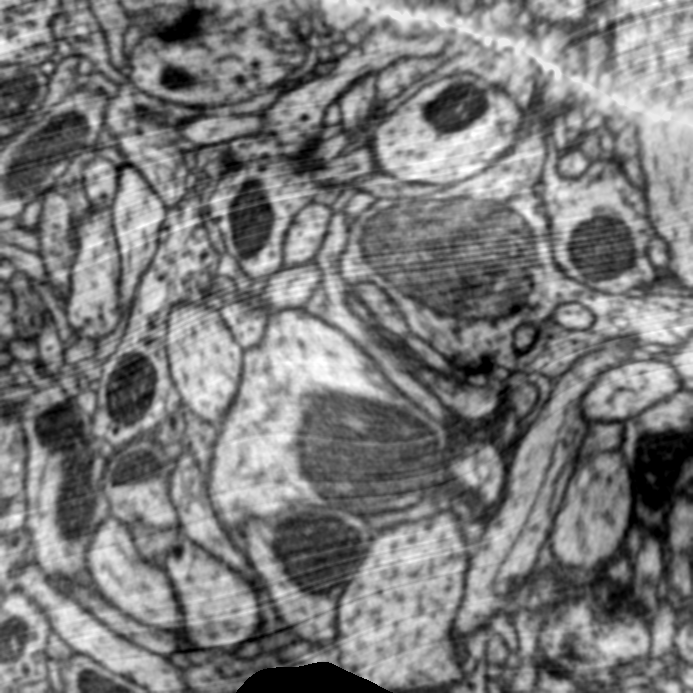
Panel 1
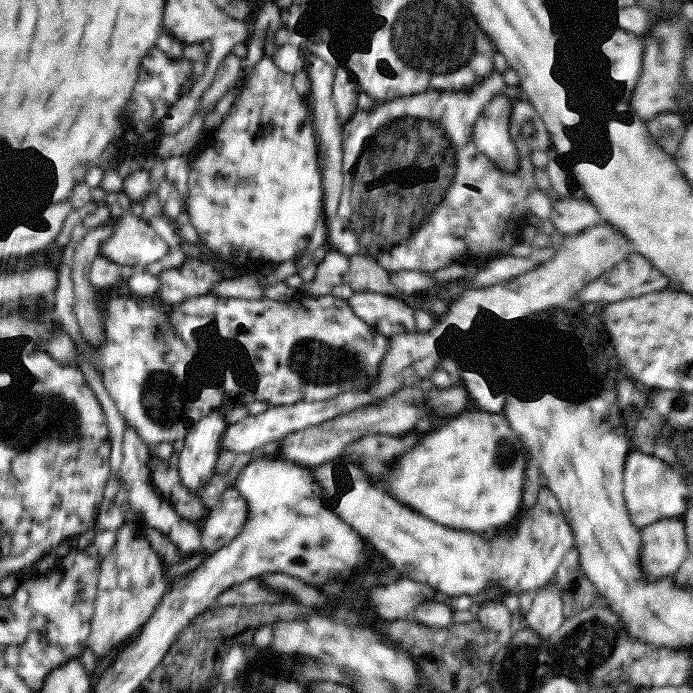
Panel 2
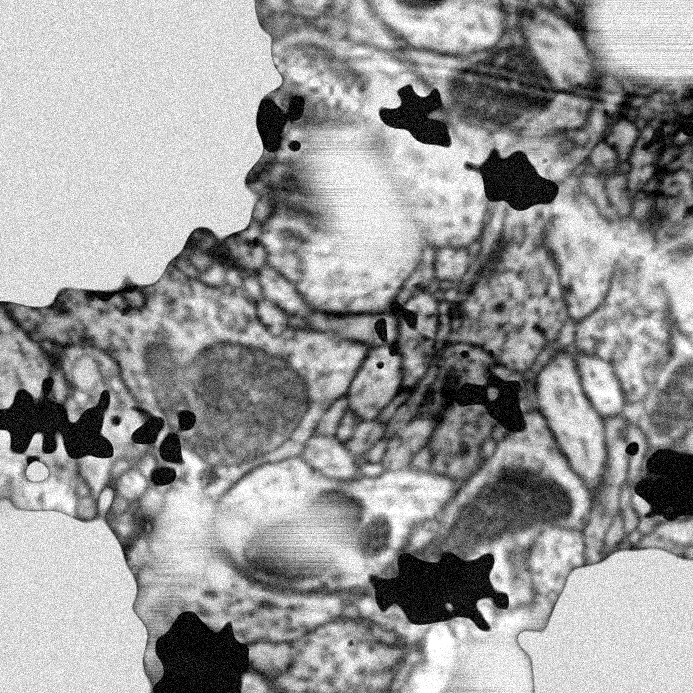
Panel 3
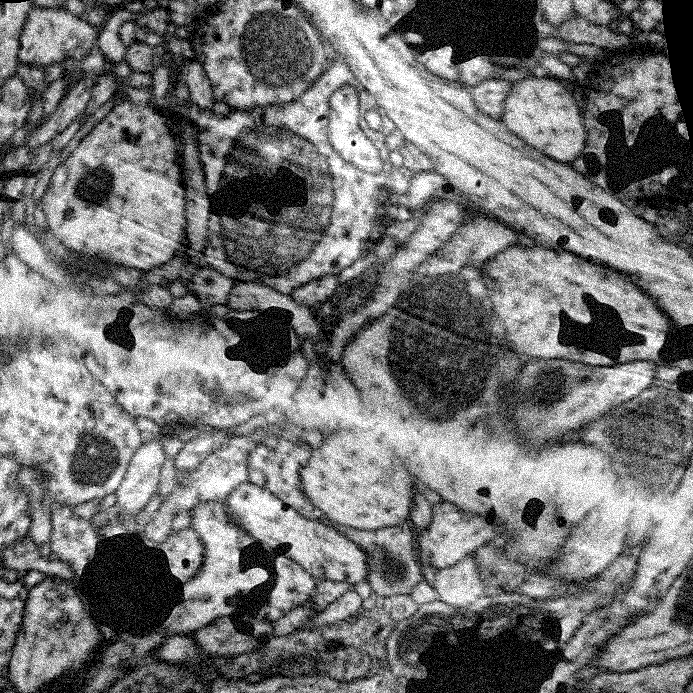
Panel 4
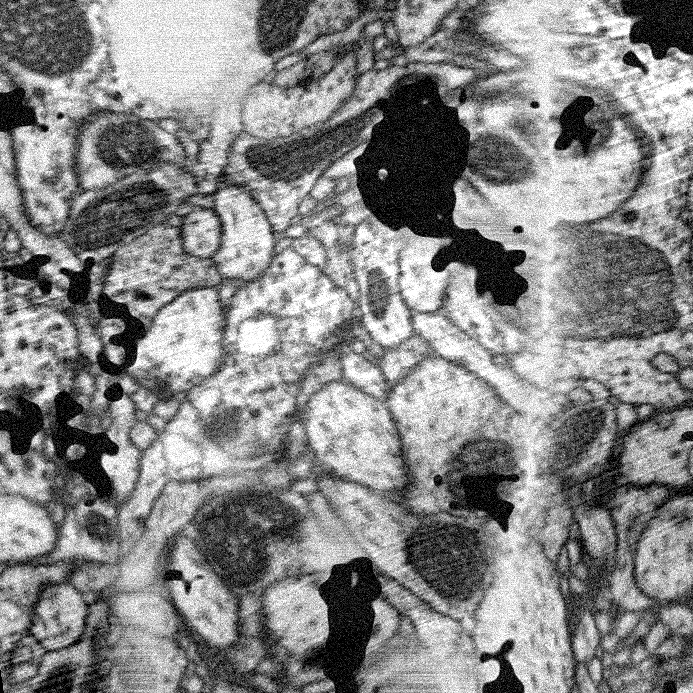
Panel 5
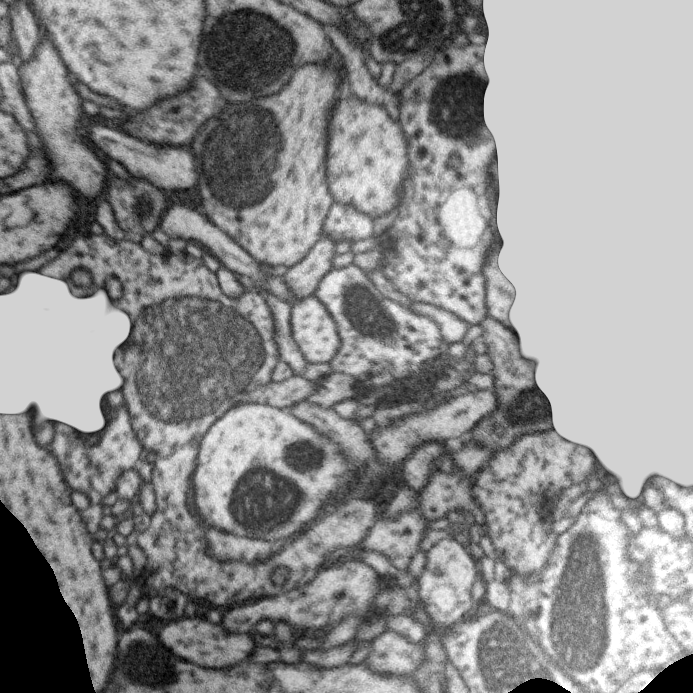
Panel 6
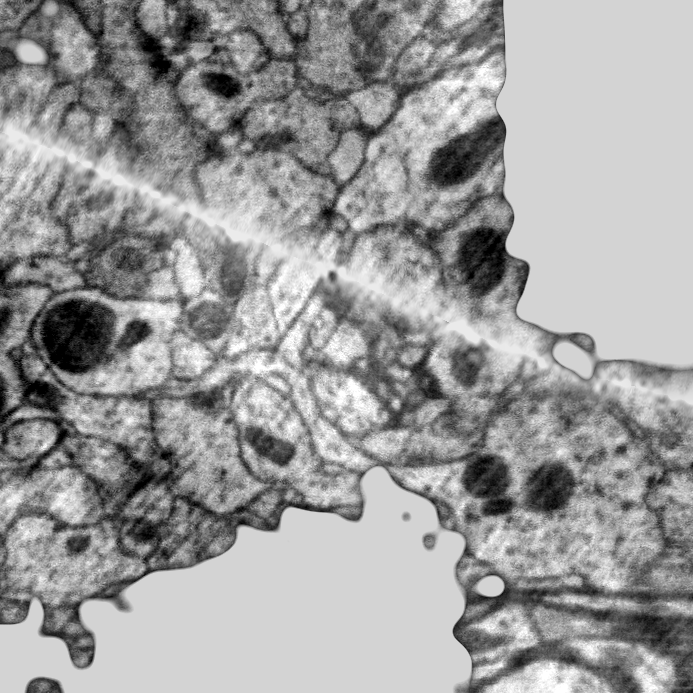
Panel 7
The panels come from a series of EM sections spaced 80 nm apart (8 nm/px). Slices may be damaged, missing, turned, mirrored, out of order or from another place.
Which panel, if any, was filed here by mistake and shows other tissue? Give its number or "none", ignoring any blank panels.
7

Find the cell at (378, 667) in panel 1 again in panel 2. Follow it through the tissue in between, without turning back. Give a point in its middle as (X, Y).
(672, 339)

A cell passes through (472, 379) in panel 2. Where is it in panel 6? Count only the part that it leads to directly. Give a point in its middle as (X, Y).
(342, 222)

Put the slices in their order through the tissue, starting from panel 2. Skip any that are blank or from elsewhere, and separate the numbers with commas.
2, 4, 1, 6, 5, 3

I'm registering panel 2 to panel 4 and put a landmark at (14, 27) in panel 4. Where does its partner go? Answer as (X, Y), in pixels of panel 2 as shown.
(159, 6)

